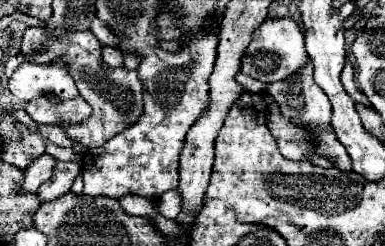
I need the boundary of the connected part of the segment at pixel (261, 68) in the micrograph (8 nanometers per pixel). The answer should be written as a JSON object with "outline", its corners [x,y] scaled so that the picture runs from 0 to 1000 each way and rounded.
{"outline":[[[748,69],[691,77],[681,85],[681,102],[660,118],[655,167],[629,224],[623,289],[686,337],[712,337],[764,305],[795,256],[795,232],[800,224],[790,207],[790,134],[764,77],[748,77]]]}

